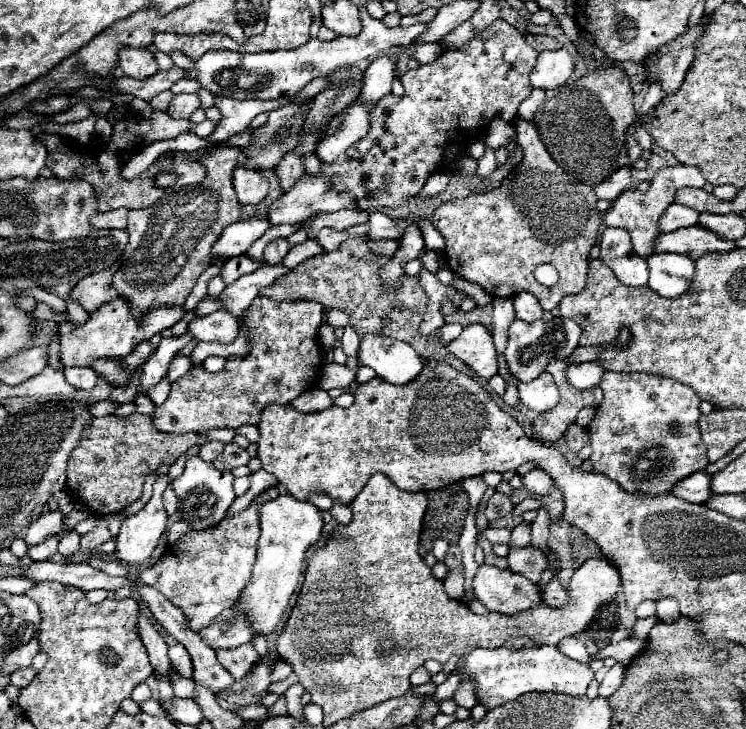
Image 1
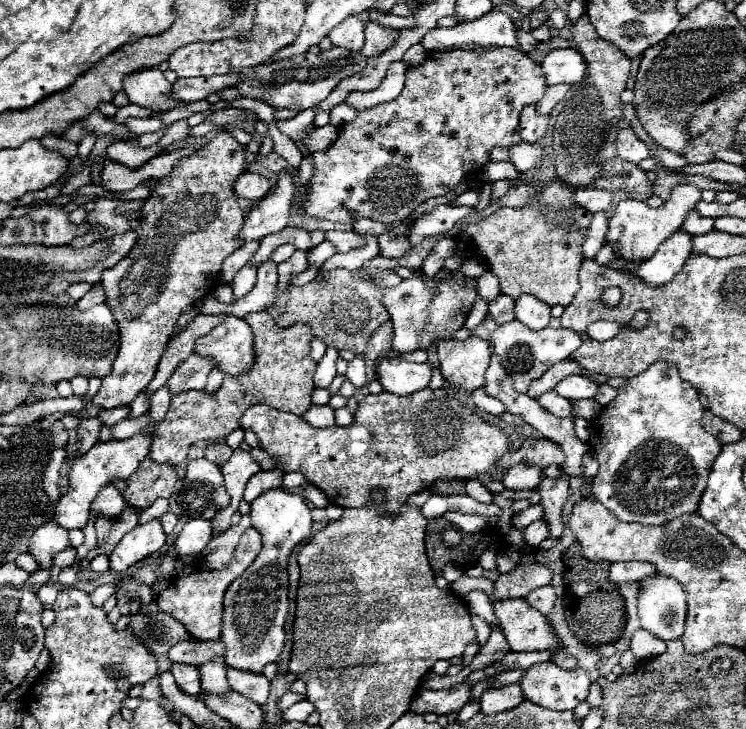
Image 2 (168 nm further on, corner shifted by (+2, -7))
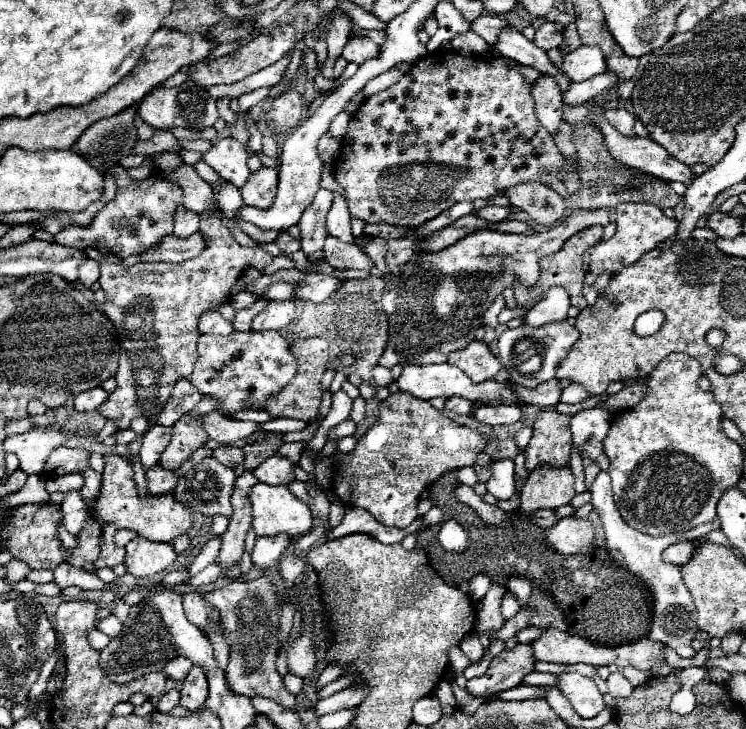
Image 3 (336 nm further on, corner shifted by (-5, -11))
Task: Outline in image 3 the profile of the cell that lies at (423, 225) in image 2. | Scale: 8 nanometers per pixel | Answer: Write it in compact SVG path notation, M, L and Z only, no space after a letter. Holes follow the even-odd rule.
M486 205L484 209L476 211L476 215L478 215L478 217L482 217L482 219L486 219L486 221L492 221L492 223L498 223L498 221L502 221L502 219L508 219L508 217L510 217L510 213L512 213L512 207L510 207L510 205L508 205L508 207L500 207L500 205Z

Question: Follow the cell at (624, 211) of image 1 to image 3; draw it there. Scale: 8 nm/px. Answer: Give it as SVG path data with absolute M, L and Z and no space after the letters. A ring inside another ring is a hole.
M620 203L616 207L616 211L618 211L618 219L616 219L618 231L616 231L616 235L608 241L600 241L598 245L594 245L590 249L588 269L594 275L602 275L602 273L614 275L616 271L636 263L646 251L650 251L656 245L670 239L678 229L676 219L668 219L662 209L650 203Z

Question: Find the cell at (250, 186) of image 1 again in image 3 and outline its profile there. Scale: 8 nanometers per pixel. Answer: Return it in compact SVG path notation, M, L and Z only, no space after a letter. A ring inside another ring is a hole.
M262 167L248 177L248 181L240 189L240 193L242 193L242 199L246 205L266 209L274 203L276 189L278 189L278 171L270 169L270 167Z

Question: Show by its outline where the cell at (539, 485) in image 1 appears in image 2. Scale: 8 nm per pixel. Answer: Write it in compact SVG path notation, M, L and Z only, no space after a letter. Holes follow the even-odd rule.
M517 463L515 467L511 467L503 479L503 485L507 489L513 491L533 491L537 489L541 481L541 469L539 467L531 467L529 463Z

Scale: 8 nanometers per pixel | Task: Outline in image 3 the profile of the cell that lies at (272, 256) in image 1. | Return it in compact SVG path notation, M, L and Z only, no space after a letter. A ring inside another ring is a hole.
M294 299L288 301L270 301L268 307L254 317L252 331L280 331L284 329L296 315L296 303Z

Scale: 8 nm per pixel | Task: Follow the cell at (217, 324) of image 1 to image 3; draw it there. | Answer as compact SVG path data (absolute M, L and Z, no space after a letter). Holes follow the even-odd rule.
M234 331L232 335L202 335L198 361L190 383L204 397L218 401L228 413L248 407L264 409L266 401L278 395L296 375L296 357L278 331Z

